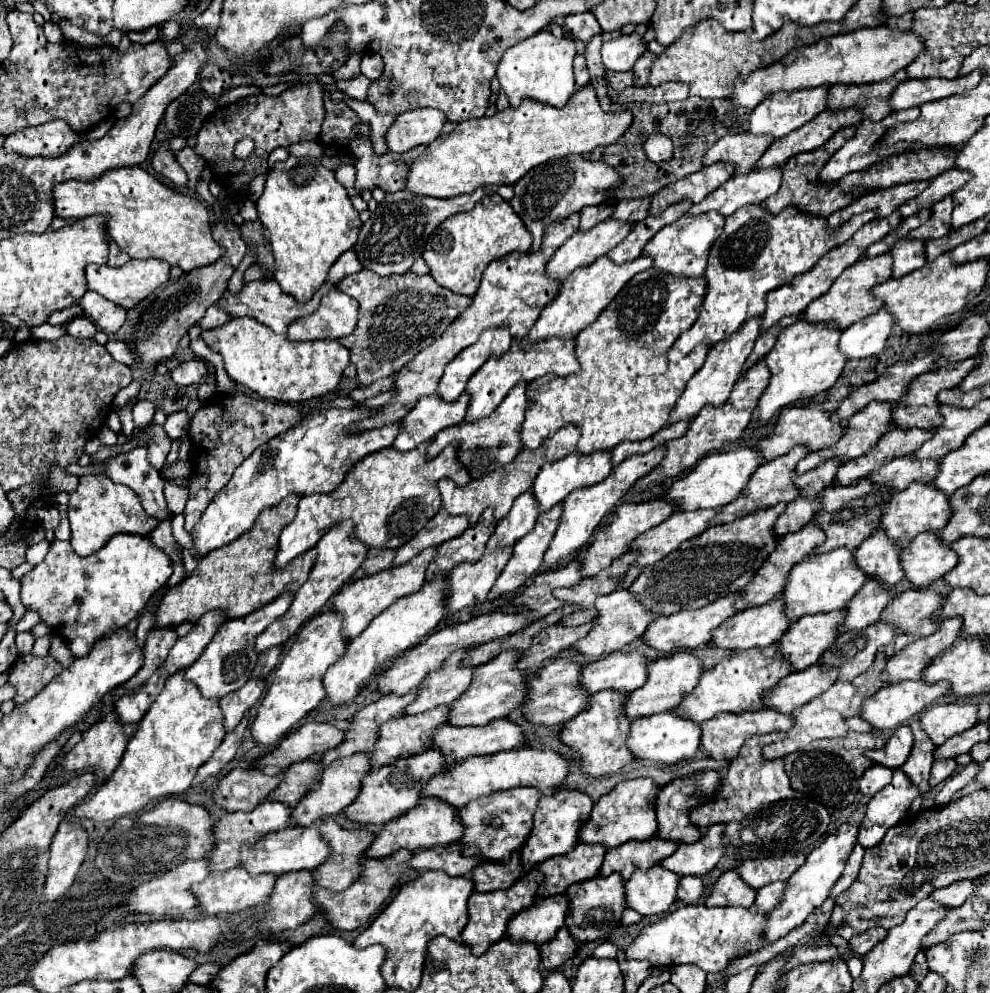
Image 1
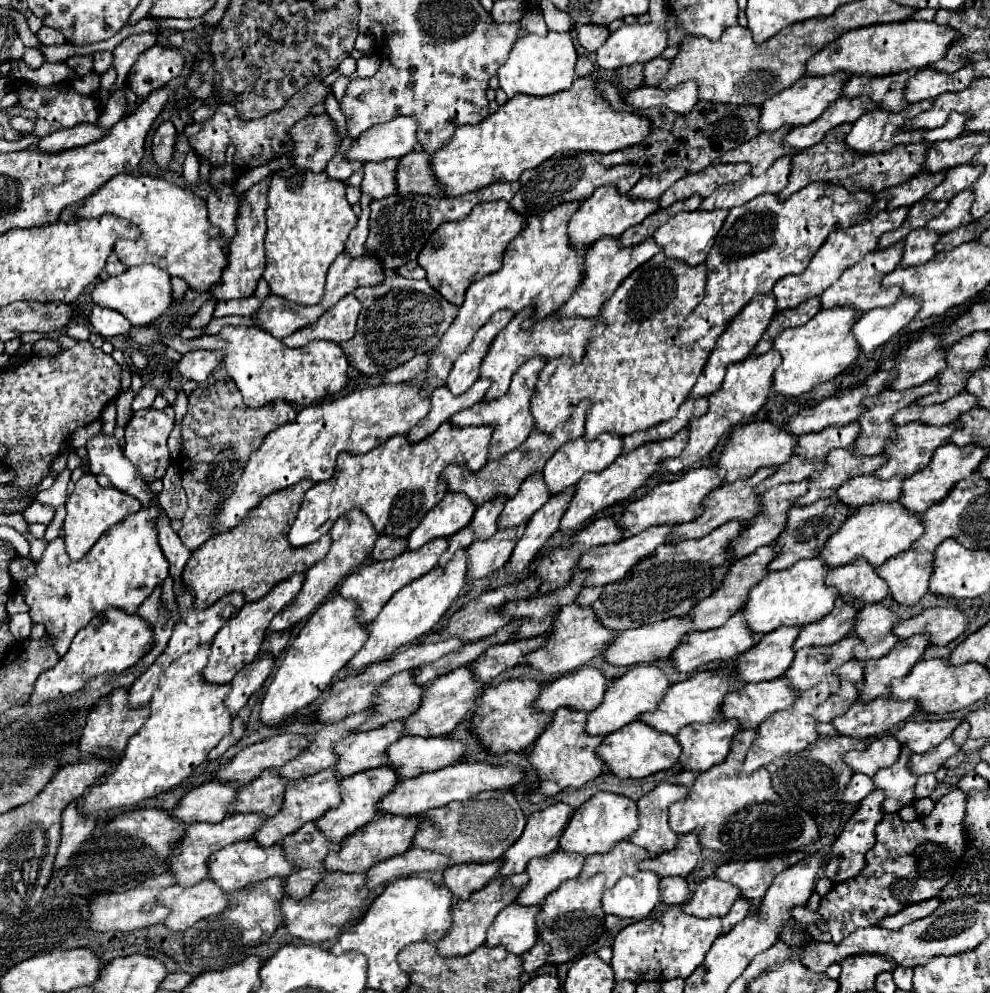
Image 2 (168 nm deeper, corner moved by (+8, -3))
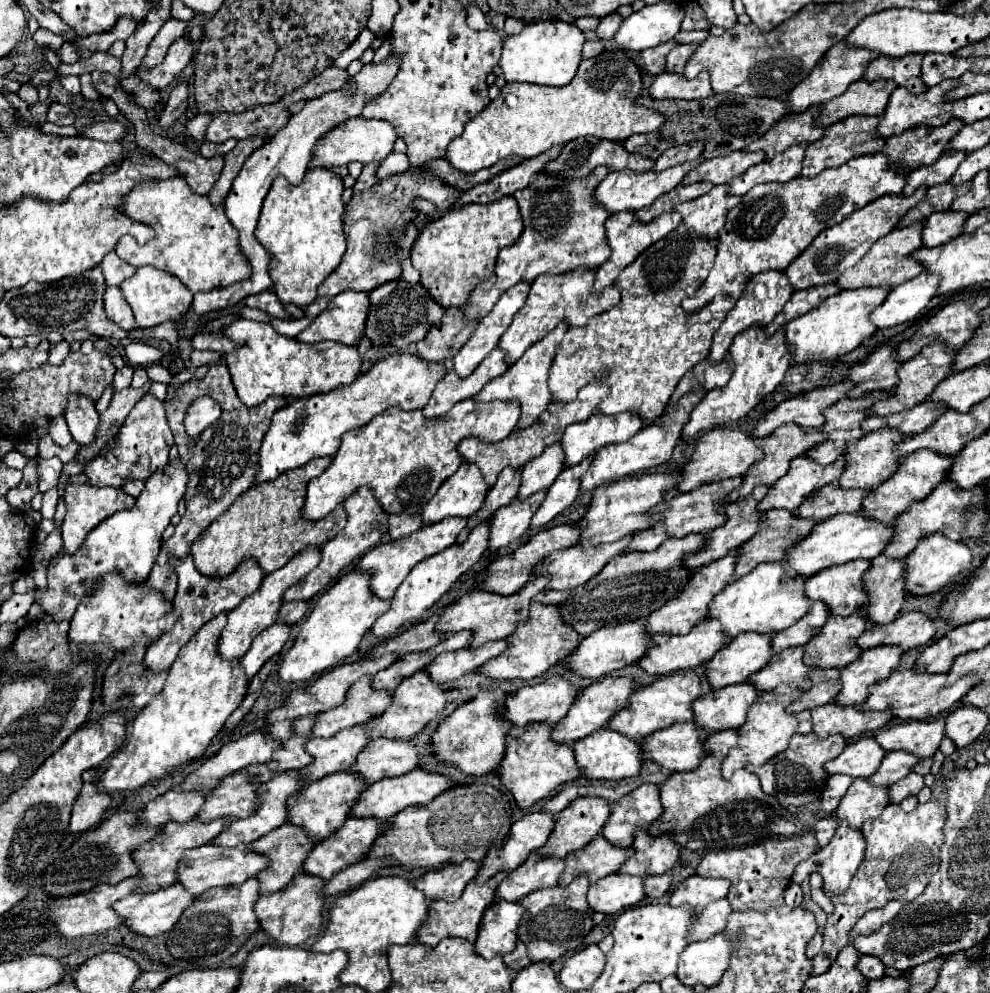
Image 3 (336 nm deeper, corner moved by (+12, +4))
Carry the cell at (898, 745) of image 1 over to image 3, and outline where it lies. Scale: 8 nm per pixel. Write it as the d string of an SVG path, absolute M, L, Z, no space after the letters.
M862 736L854 742L848 742L844 752L826 762L828 774L848 774L854 778L864 778L872 776L880 762L884 760L886 750L874 740L874 736Z

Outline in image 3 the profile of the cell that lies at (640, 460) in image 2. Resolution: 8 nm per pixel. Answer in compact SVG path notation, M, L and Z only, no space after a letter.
M686 394L660 420L656 420L650 426L644 426L628 442L604 446L604 450L598 450L594 454L594 460L592 460L588 472L580 478L580 492L592 492L604 482L616 482L616 480L626 478L626 476L636 476L640 472L646 472L648 468L654 468L658 464L668 462L670 456L672 456L672 450L674 450L674 446L676 446L676 442L680 438L680 430L688 422L688 414L694 410L696 402L700 402L702 396L704 394Z

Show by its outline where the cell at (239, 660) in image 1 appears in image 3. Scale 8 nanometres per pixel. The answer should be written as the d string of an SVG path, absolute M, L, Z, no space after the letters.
M304 550L304 554L296 554L296 558L292 558L292 562L288 562L288 566L284 566L284 570L276 570L276 574L268 576L262 580L260 588L250 594L248 598L244 598L244 602L228 612L228 624L224 626L222 634L220 634L220 640L216 644L216 652L222 660L236 660L236 658L242 658L252 640L262 632L266 630L268 626L272 626L276 622L276 614L280 610L280 604L282 604L282 596L284 592L294 586L296 582L300 582L308 572L312 572L316 566L318 566L318 560L320 560L320 550Z

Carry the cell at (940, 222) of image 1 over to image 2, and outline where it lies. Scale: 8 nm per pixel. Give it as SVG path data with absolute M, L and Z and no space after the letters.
M966 189L964 193L958 193L956 197L950 199L948 207L926 225L926 229L938 231L938 233L950 233L950 231L954 231L962 225L972 223L972 215L970 215L972 201L974 201L972 189Z

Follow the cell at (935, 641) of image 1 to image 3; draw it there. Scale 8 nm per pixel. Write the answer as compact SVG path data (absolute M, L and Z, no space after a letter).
M876 646L866 650L856 662L842 668L842 694L840 704L864 704L868 698L868 688L884 678L900 664L902 658L900 646Z

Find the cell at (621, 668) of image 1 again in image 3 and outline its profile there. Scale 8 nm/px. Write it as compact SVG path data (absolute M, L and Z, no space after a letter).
M550 676L510 696L504 704L506 718L516 726L526 726L528 722L548 722L554 726L568 714L578 694L580 690L566 676Z

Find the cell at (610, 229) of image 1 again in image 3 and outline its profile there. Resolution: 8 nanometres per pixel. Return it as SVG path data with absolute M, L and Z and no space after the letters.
M698 158L696 162L684 162L680 166L672 166L664 172L642 172L642 174L636 174L632 170L618 170L618 172L610 172L600 184L598 188L594 190L594 204L606 208L610 214L618 214L618 212L624 212L624 210L642 210L642 208L648 208L652 206L652 202L670 192L676 184L680 184L680 180L684 178L684 174L688 170L692 170L696 164L700 164L702 158Z

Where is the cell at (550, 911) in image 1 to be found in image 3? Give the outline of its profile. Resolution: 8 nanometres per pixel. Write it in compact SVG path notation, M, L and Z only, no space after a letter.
M494 900L484 912L480 922L480 932L476 940L476 952L484 958L494 958L496 954L508 954L516 948L518 926L526 910L518 902Z

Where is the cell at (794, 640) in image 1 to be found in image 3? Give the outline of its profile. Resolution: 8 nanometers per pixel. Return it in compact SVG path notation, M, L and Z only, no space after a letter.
M746 632L736 636L728 646L706 662L706 674L714 688L746 682L754 672L762 670L774 656L772 652L774 634Z

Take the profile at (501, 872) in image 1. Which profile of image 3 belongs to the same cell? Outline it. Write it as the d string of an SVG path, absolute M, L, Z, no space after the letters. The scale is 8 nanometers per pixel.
M464 860L460 864L446 864L438 870L426 872L420 880L414 882L418 890L422 890L430 900L446 900L456 902L464 886L476 878L480 864L474 860Z

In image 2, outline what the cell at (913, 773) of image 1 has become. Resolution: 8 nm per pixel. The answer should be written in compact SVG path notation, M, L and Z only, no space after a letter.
M902 747L900 759L896 761L896 765L892 765L888 769L880 769L872 777L874 787L884 793L884 801L882 801L884 813L896 813L902 807L914 803L912 789L914 789L914 783L918 777L912 775L908 769L910 755L912 755L912 751L908 747Z

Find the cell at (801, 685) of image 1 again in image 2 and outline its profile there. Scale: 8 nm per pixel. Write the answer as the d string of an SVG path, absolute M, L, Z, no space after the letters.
M784 677L760 683L748 683L728 693L722 701L722 717L740 721L740 729L756 729L772 713L788 709L798 693L788 687Z

